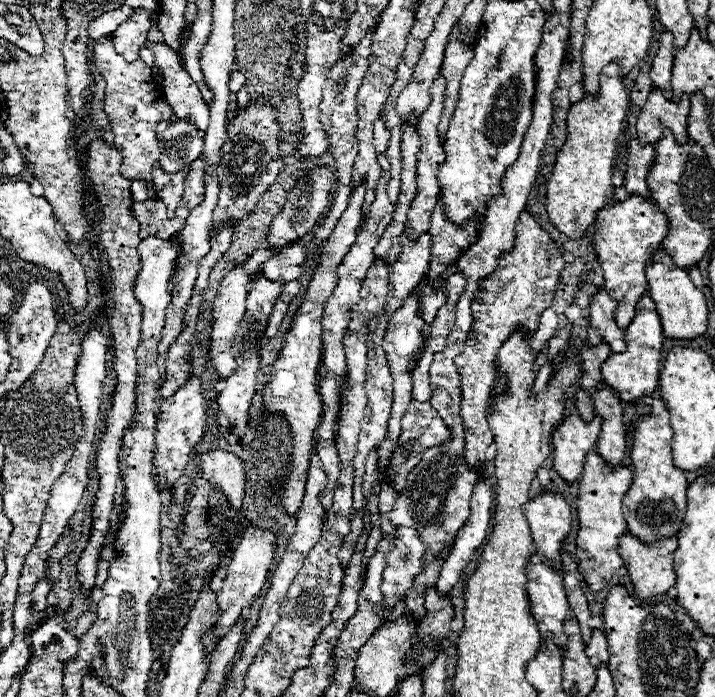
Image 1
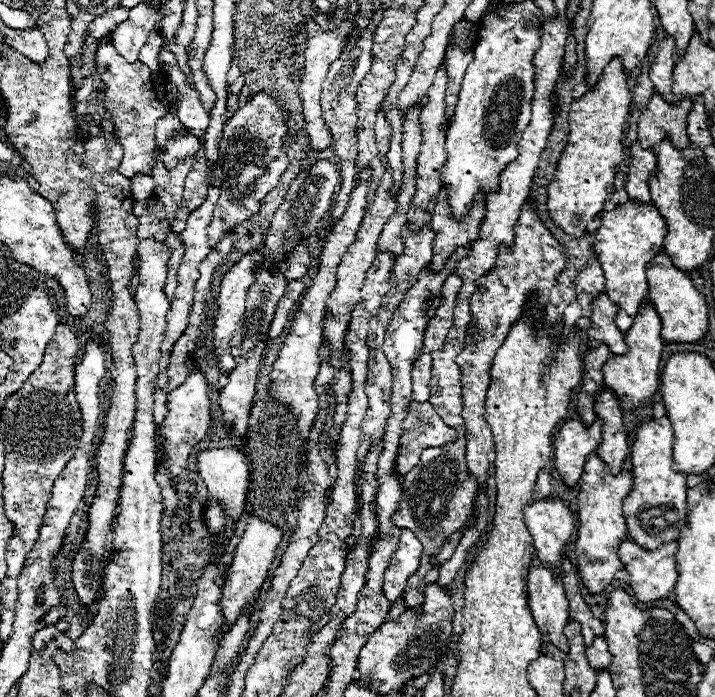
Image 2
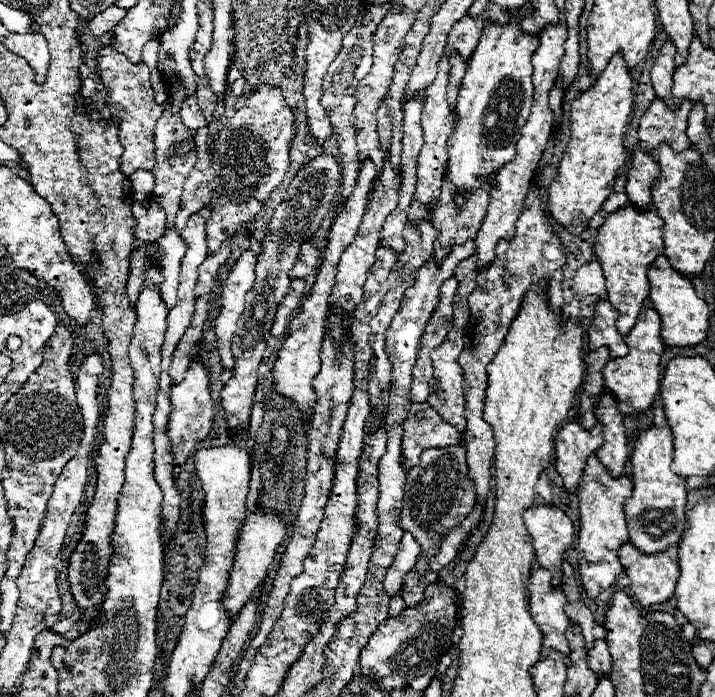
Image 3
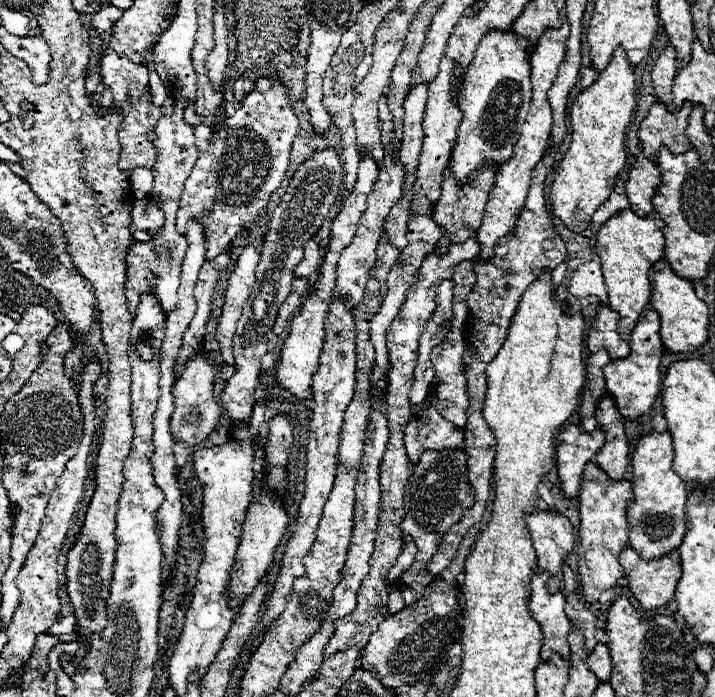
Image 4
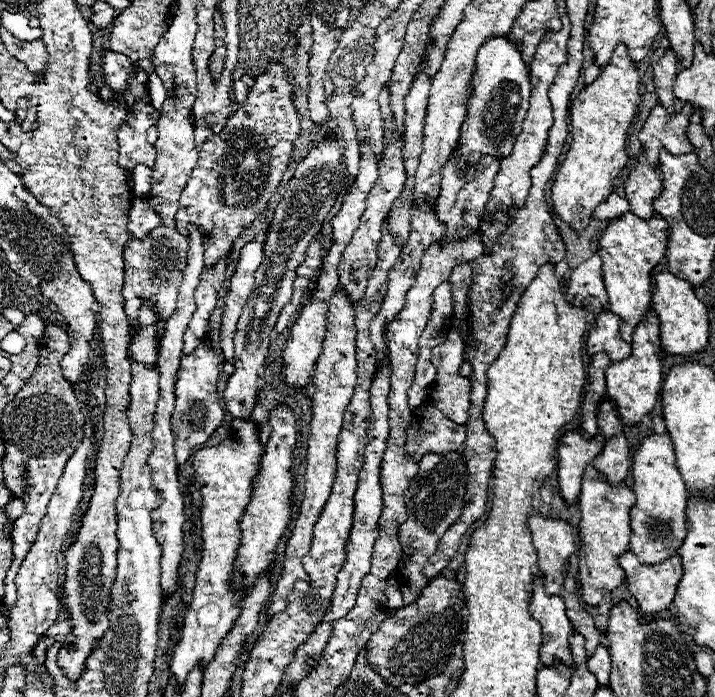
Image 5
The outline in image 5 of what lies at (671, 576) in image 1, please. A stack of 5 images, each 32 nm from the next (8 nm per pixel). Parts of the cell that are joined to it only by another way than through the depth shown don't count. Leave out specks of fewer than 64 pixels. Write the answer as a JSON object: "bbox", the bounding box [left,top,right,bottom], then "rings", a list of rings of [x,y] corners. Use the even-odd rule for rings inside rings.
{"bbox":[620,552,682,616],"rings":[[[626,552],[620,556],[620,566],[626,574],[628,590],[638,602],[640,614],[652,616],[670,608],[682,576],[682,562],[678,554],[664,564],[644,566],[632,552]]]}

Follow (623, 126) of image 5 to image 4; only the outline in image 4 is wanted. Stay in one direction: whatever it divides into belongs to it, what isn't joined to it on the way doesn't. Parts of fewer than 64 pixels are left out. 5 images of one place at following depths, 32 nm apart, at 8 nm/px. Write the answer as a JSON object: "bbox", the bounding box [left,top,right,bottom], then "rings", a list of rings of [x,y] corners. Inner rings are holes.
{"bbox":[550,48,636,232],"rings":[[[616,48],[610,64],[600,72],[596,82],[582,90],[570,104],[572,142],[564,160],[556,168],[550,186],[550,208],[572,232],[588,228],[596,208],[614,192],[618,172],[626,166],[626,132],[636,110],[636,74],[626,58],[624,48]]]}

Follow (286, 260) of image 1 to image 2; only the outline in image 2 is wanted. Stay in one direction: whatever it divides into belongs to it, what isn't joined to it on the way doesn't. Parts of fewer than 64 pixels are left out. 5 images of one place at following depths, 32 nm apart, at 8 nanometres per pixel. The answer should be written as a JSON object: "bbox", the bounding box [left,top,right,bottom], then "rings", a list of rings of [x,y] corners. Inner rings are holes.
{"bbox":[286,244,318,280],"rings":[[[300,244],[290,258],[290,270],[286,272],[286,278],[288,280],[304,278],[316,262],[318,262],[318,258],[312,254],[312,250],[306,244]]]}

